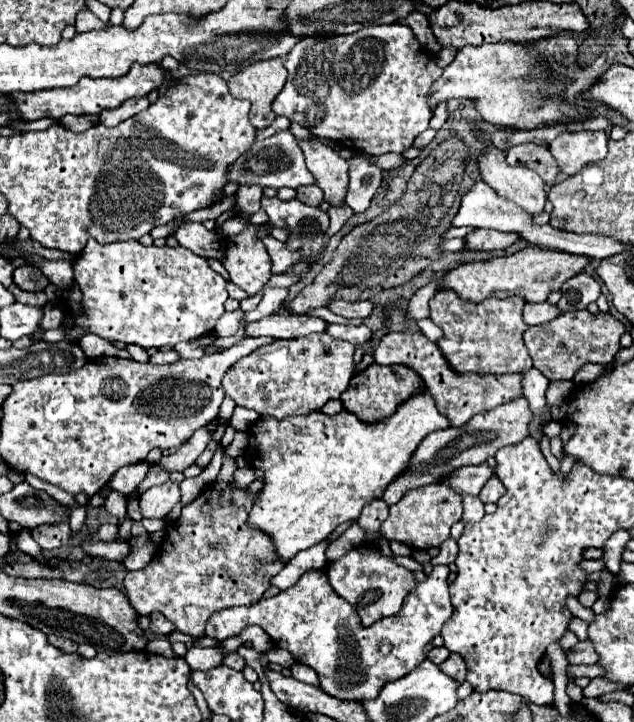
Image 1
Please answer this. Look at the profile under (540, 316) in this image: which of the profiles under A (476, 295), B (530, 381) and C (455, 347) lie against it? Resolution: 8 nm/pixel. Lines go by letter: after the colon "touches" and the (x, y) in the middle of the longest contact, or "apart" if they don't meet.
A: touches (537, 302)
B: apart
C: touches (522, 316)

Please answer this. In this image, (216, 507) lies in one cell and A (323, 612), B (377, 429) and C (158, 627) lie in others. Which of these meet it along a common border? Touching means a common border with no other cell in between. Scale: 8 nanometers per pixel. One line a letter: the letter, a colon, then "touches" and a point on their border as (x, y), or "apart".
A: touches (224, 609)
B: touches (263, 531)
C: touches (165, 617)

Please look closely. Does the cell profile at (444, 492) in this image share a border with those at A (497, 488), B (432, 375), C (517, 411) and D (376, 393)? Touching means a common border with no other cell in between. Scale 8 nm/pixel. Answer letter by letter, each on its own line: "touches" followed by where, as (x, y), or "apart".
A: apart
B: apart
C: touches (412, 489)
D: apart

